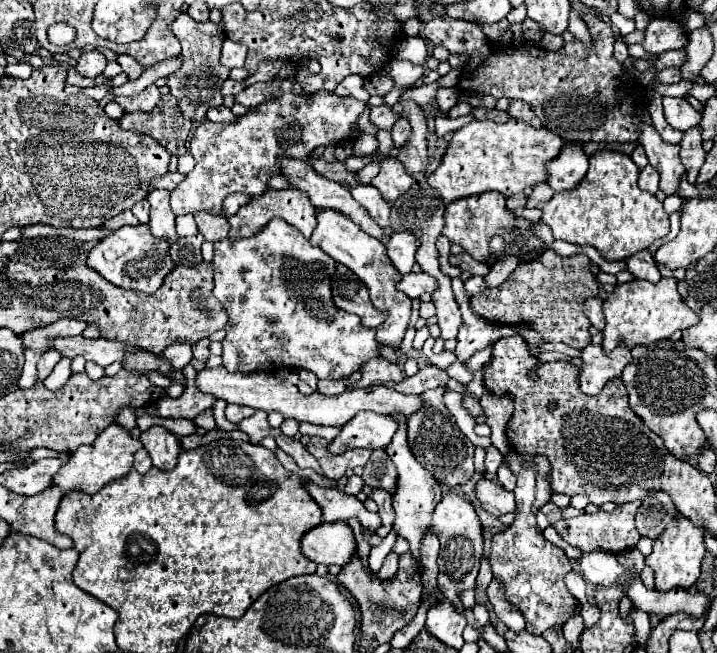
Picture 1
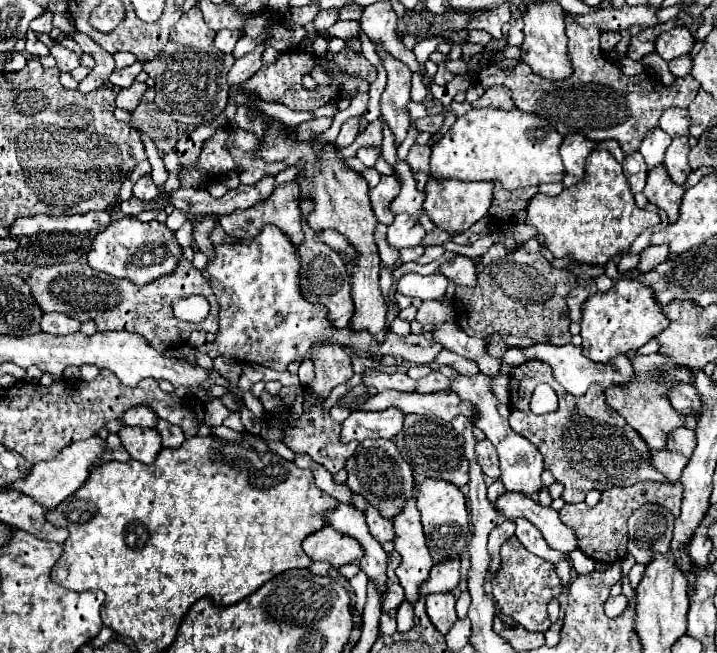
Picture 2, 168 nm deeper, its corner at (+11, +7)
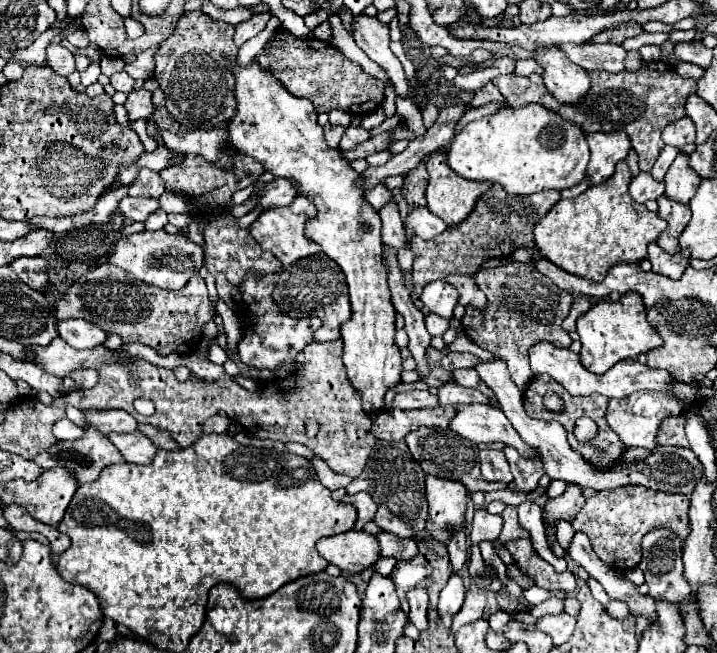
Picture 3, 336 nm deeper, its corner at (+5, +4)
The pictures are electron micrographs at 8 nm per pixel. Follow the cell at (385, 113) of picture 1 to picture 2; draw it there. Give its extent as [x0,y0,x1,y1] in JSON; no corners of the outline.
[336,115,362,147]

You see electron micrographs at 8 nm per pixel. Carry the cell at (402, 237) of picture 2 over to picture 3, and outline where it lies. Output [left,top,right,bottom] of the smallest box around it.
[406,208,446,240]

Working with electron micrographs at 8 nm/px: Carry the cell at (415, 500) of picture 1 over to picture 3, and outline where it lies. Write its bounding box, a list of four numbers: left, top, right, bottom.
[406,590,428,632]

